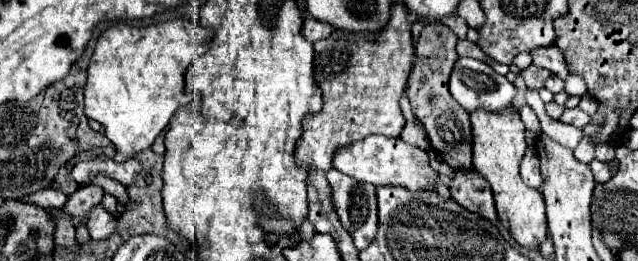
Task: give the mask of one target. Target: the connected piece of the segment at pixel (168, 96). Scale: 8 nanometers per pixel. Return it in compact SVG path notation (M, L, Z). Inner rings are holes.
M169 20L157 26L141 26L141 28L117 24L101 34L87 72L85 114L87 118L93 118L103 124L105 136L117 148L115 154L117 162L123 162L133 154L151 148L159 132L165 130L167 124L171 122L173 114L184 102L191 102L193 95L185 91L185 58L197 58L205 50L209 38L211 30L203 26L189 28L183 20Z

